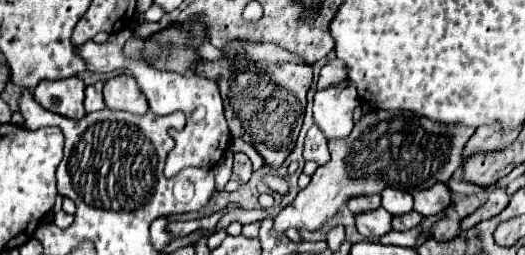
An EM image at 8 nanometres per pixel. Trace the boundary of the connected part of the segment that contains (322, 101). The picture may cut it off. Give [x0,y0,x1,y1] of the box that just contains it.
[314,79,358,139]

